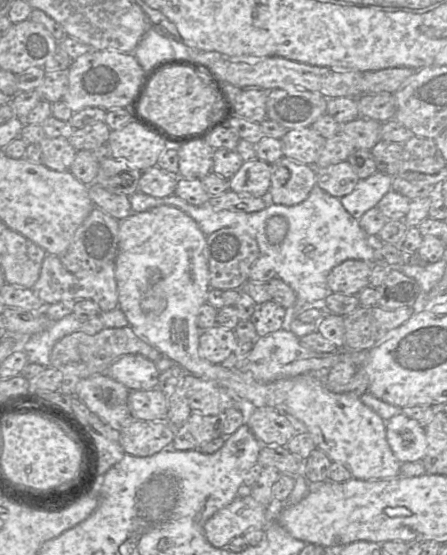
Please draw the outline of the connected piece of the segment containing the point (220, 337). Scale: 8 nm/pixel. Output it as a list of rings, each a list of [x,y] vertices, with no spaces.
[[[215,326],[201,330],[198,353],[211,363],[221,364],[230,359],[237,345],[238,339],[233,329]]]

